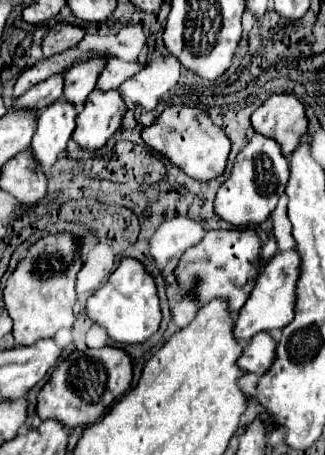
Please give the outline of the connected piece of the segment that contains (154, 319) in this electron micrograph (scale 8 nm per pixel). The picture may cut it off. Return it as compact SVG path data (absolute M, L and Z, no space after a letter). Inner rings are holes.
M121 258L119 268L109 276L107 284L97 290L85 306L85 312L91 320L107 328L107 334L119 344L139 344L145 342L159 330L161 308L157 296L155 276L145 270L145 266L135 258Z

